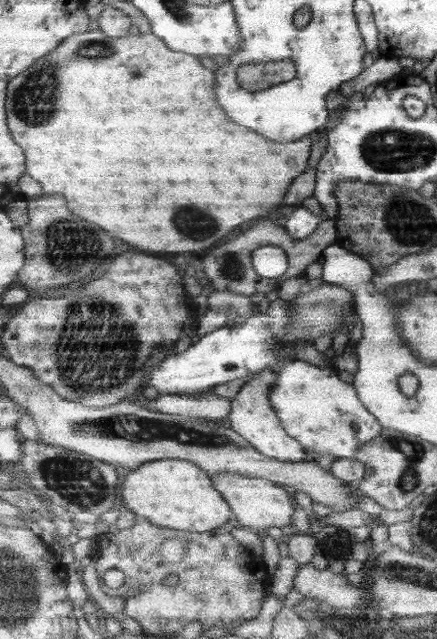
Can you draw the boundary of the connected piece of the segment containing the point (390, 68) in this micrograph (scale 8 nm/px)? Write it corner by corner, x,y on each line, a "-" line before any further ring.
381,56
371,68
365,68
365,72
359,78
345,82
341,86
340,92
347,98
355,96
355,92
363,92
369,86
377,84
377,82
383,84
398,76
402,76
403,70
405,70
405,67
403,67
403,64
401,64
398,58

